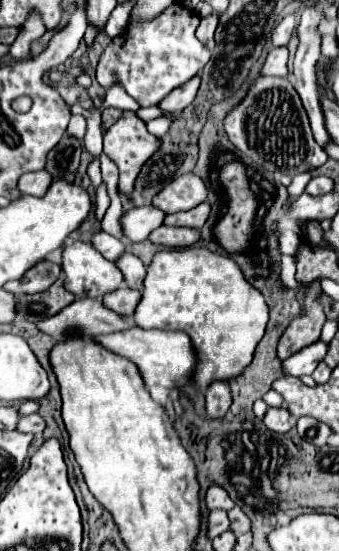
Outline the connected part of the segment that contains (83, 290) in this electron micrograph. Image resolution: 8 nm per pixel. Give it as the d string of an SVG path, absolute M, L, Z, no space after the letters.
M74 241L64 247L62 271L64 287L76 297L102 299L124 283L120 269L84 241Z

